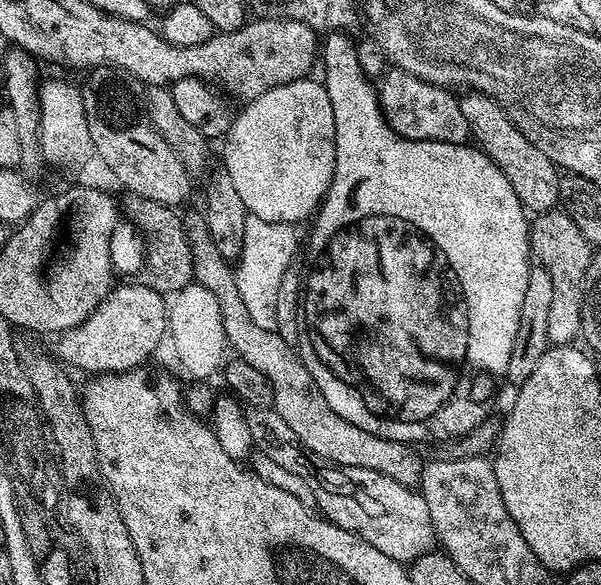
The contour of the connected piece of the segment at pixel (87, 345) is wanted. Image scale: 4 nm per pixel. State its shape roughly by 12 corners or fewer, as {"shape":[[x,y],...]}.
{"shape":[[110,289],[55,354],[86,375],[146,365],[168,329],[166,297]]}

